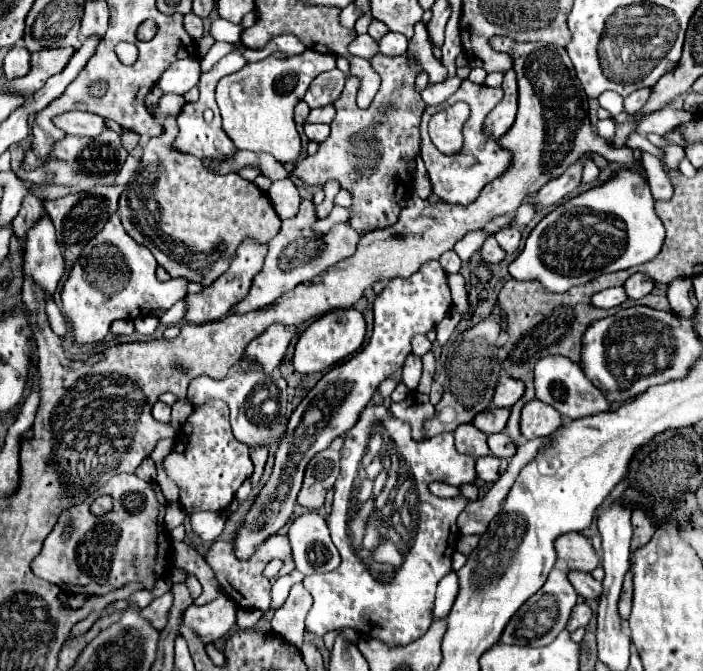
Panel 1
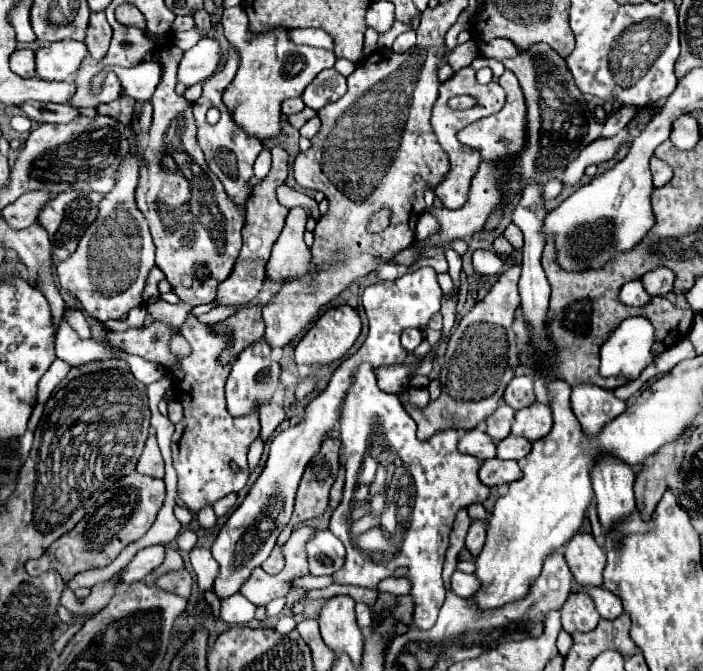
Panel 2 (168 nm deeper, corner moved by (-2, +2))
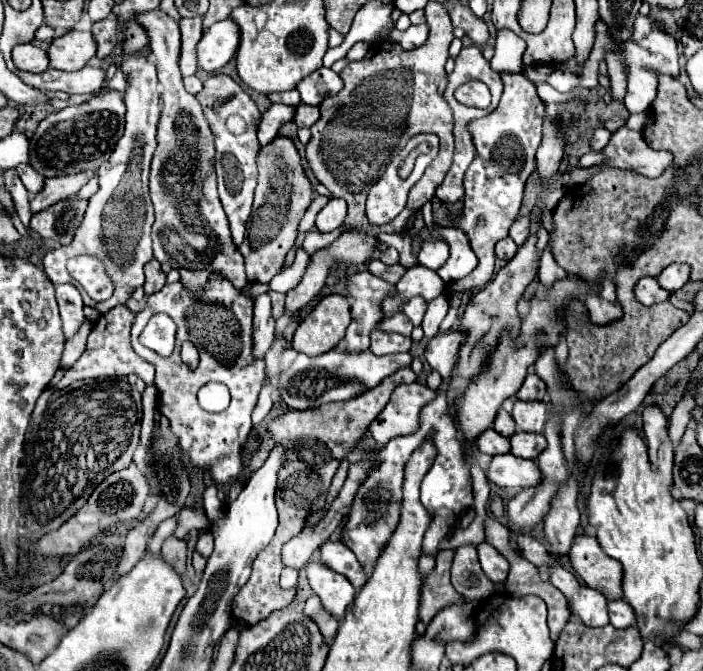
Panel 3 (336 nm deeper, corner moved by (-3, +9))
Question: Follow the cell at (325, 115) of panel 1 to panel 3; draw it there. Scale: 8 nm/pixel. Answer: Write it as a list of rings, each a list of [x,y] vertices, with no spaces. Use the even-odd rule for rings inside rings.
[[[271,104],[271,108],[263,114],[261,124],[259,124],[259,132],[257,132],[259,144],[265,146],[267,142],[271,142],[271,140],[277,136],[279,128],[295,118],[295,110],[297,110],[297,108],[293,108],[293,106]]]

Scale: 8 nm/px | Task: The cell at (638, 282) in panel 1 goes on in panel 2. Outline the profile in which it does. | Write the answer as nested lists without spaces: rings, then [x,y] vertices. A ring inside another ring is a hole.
[[[656,269],[656,271],[646,273],[642,277],[642,283],[650,295],[660,297],[674,289],[674,273],[670,269]]]

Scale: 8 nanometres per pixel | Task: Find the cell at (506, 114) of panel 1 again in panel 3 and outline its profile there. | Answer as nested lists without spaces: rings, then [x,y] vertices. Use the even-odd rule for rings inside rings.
[[[501,72],[501,80],[505,84],[505,90],[499,106],[485,118],[473,120],[467,126],[473,136],[477,154],[465,174],[463,218],[451,218],[449,224],[461,228],[469,236],[471,248],[477,254],[479,264],[469,276],[447,286],[447,292],[451,296],[463,290],[485,286],[493,278],[493,248],[499,240],[503,240],[503,236],[509,236],[509,226],[513,224],[521,208],[525,180],[535,170],[535,152],[541,144],[545,104],[539,98],[537,88],[525,76]]]

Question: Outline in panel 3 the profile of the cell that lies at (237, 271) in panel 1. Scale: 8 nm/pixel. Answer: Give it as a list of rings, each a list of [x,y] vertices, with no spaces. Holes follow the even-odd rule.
[[[277,136],[271,144],[259,150],[257,156],[259,182],[255,188],[253,214],[247,222],[247,236],[239,246],[239,252],[245,258],[247,280],[269,284],[269,280],[281,270],[285,254],[295,246],[299,222],[311,204],[311,184],[303,174],[299,154],[293,142],[285,136]]]

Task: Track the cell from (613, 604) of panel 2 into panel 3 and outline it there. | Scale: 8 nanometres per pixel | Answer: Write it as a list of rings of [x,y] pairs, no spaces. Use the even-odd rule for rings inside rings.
[[[623,598],[621,600],[609,600],[607,610],[609,610],[609,620],[615,628],[627,628],[635,622],[635,612]]]

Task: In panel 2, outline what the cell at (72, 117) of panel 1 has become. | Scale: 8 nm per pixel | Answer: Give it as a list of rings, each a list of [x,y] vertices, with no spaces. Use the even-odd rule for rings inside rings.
[[[30,101],[30,103],[22,103],[20,109],[26,113],[26,117],[38,123],[70,123],[72,119],[78,117],[76,109],[72,109],[70,105],[58,105],[58,103]]]

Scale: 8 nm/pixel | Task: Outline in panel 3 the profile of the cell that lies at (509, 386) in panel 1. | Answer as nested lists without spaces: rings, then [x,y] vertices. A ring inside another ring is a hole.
[[[527,374],[521,388],[517,390],[517,400],[543,400],[547,394],[543,380],[539,380],[537,374]]]

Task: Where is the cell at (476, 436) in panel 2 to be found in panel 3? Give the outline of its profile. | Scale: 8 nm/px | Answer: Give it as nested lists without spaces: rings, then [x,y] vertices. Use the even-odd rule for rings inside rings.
[[[489,428],[487,432],[479,434],[477,440],[475,440],[475,446],[483,452],[483,454],[489,454],[489,456],[495,456],[495,454],[507,454],[509,452],[509,438],[505,436],[499,436],[493,428]]]

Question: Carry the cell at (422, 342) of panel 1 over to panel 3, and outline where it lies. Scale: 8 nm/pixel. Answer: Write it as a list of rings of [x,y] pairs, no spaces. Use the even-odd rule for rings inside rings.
[[[395,314],[391,318],[385,318],[381,322],[381,328],[387,330],[387,332],[397,332],[397,334],[403,334],[407,338],[411,338],[411,332],[413,332],[413,324],[411,320],[405,316],[405,314]]]

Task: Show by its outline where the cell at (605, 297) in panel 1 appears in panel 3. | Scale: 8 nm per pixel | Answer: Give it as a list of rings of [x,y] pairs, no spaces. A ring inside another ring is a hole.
[[[647,276],[635,284],[635,298],[645,306],[653,306],[657,302],[665,302],[669,298],[669,292],[663,290],[655,278]]]

